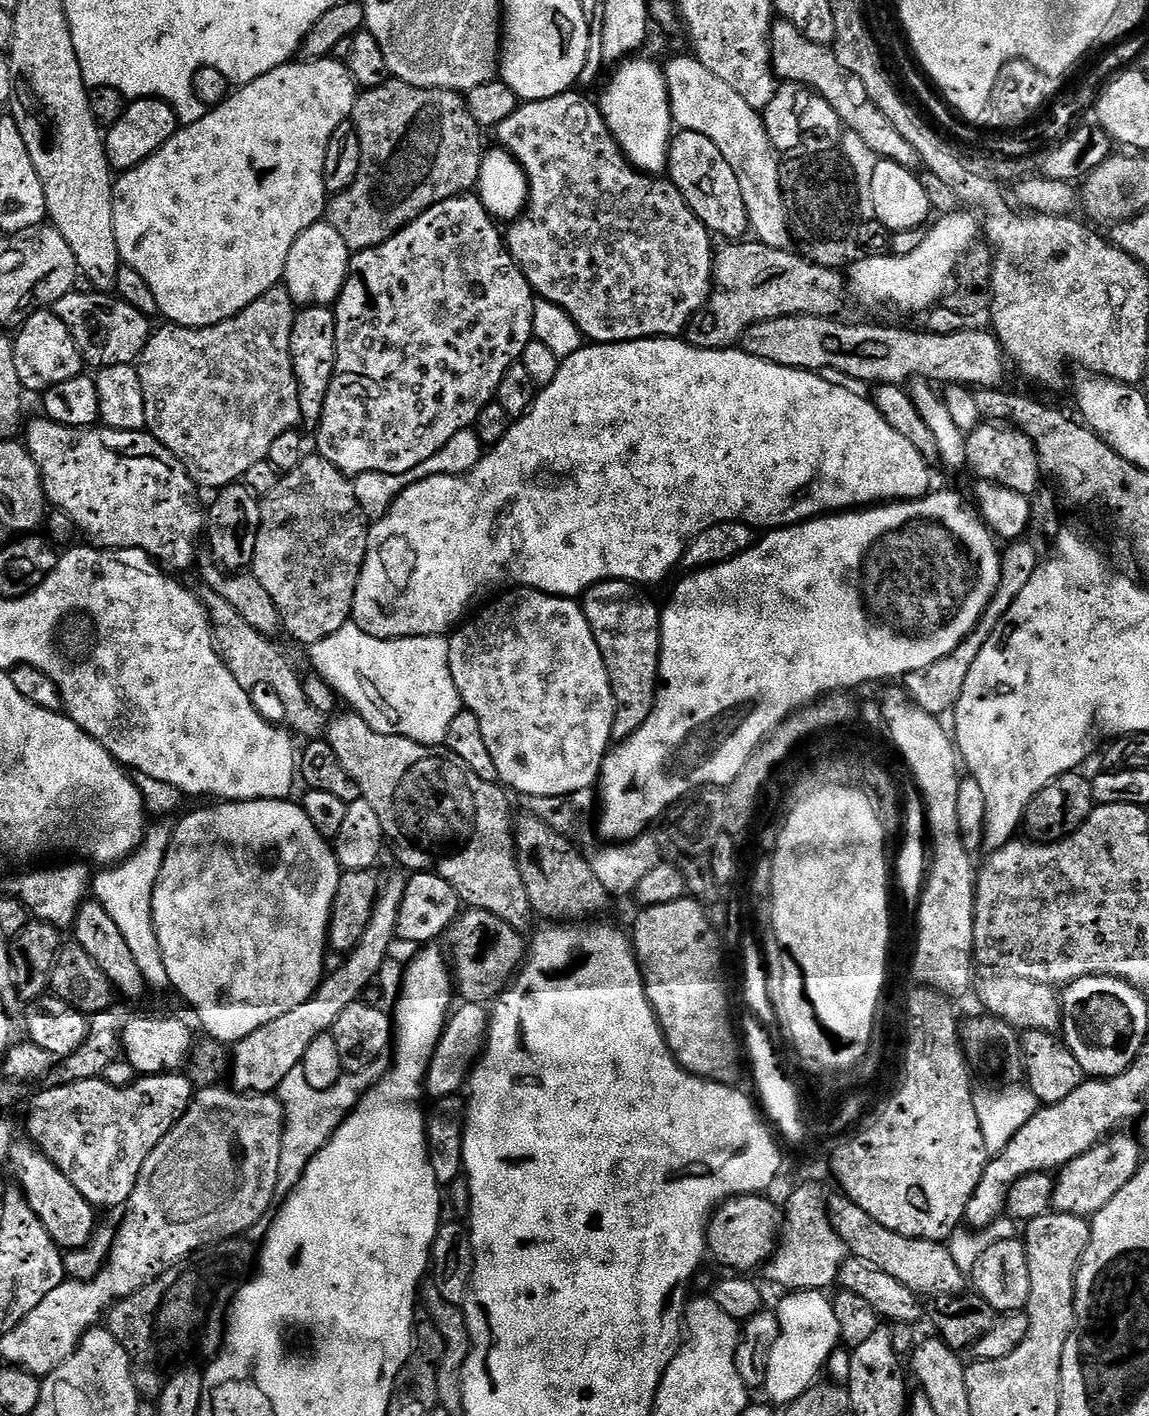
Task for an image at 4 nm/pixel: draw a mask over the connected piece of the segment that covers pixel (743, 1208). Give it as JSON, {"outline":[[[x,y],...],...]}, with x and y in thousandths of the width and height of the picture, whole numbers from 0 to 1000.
{"outline":[[[665,843],[637,845],[626,851],[616,863],[615,886],[641,900],[654,900],[657,895],[664,896],[675,883],[681,864],[680,854],[674,853],[668,846]]]}

